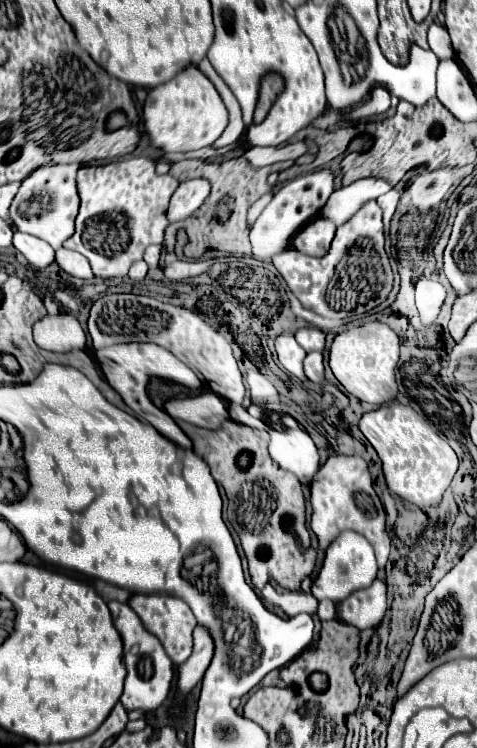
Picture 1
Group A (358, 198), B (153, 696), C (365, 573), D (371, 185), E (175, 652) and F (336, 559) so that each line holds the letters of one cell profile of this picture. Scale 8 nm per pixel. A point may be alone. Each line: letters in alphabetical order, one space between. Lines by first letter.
A D
B
C F
E

